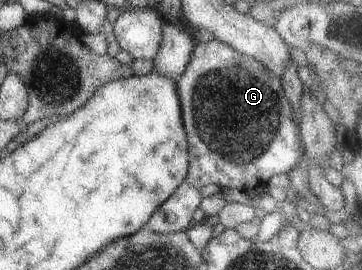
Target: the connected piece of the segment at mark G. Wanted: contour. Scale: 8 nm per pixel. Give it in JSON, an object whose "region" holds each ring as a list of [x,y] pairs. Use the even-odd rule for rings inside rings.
{"region":[[[214,38],[210,41],[196,42],[195,49],[191,53],[191,59],[187,63],[187,67],[181,77],[176,79],[177,93],[179,93],[179,103],[181,103],[181,119],[185,126],[185,133],[187,133],[187,141],[189,142],[189,169],[187,177],[184,180],[185,183],[201,189],[206,185],[215,183],[215,185],[221,188],[238,189],[239,191],[247,191],[247,189],[255,189],[259,185],[266,185],[267,181],[273,177],[273,175],[281,175],[281,173],[288,173],[295,165],[299,165],[301,157],[304,157],[304,143],[300,136],[300,131],[293,121],[293,107],[286,95],[286,91],[283,89],[282,79],[275,77],[265,65],[261,65],[257,59],[249,57],[239,53],[236,49],[233,49],[230,45],[227,45],[219,38]]]}

